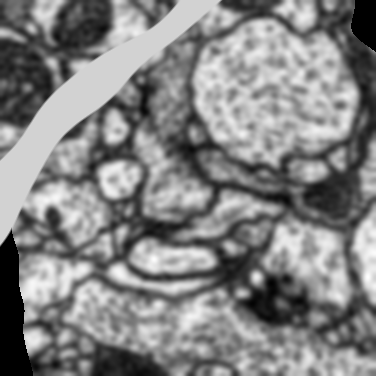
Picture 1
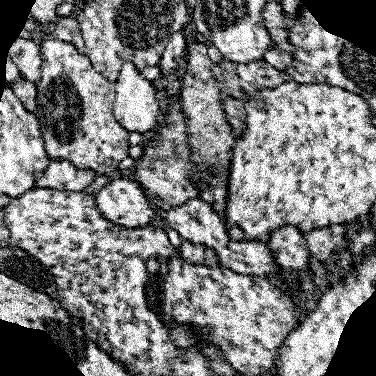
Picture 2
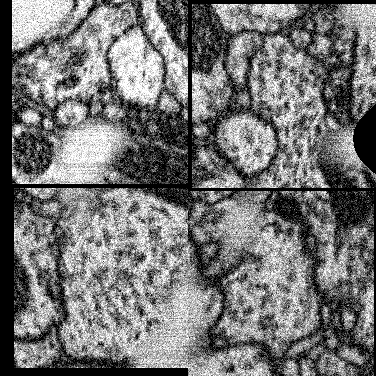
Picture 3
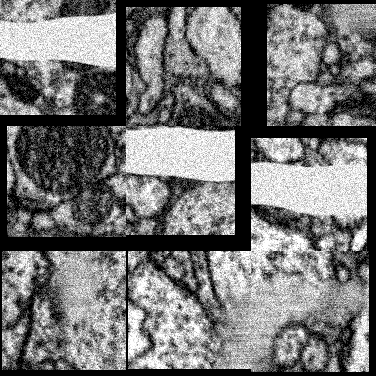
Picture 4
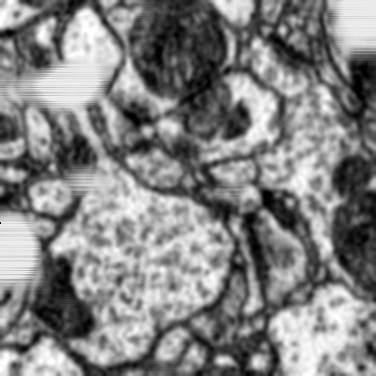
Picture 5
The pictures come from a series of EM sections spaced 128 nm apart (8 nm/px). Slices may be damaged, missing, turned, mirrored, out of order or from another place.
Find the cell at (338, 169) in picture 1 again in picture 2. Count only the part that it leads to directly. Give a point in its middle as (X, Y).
(321, 242)

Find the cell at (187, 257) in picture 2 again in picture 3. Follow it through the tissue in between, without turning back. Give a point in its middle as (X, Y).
(228, 258)

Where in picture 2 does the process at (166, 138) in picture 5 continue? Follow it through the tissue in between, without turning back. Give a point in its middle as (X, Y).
(122, 198)

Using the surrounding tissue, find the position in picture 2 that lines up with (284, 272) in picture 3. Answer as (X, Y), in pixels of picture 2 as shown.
(218, 322)

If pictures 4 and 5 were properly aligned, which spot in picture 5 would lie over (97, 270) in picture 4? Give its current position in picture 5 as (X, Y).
(99, 250)

